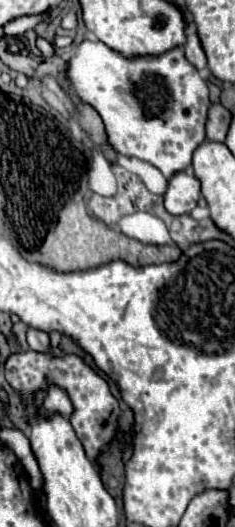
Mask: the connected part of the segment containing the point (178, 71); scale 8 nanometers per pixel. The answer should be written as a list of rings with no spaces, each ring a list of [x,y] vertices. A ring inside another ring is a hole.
[[[83,41],[67,65],[67,79],[71,79],[71,85],[79,99],[91,103],[97,109],[105,123],[109,143],[111,147],[115,147],[117,153],[149,161],[167,179],[191,165],[193,151],[205,141],[205,121],[211,101],[207,83],[201,79],[197,69],[185,59],[183,47],[175,47],[157,57],[127,59],[101,41]]]

